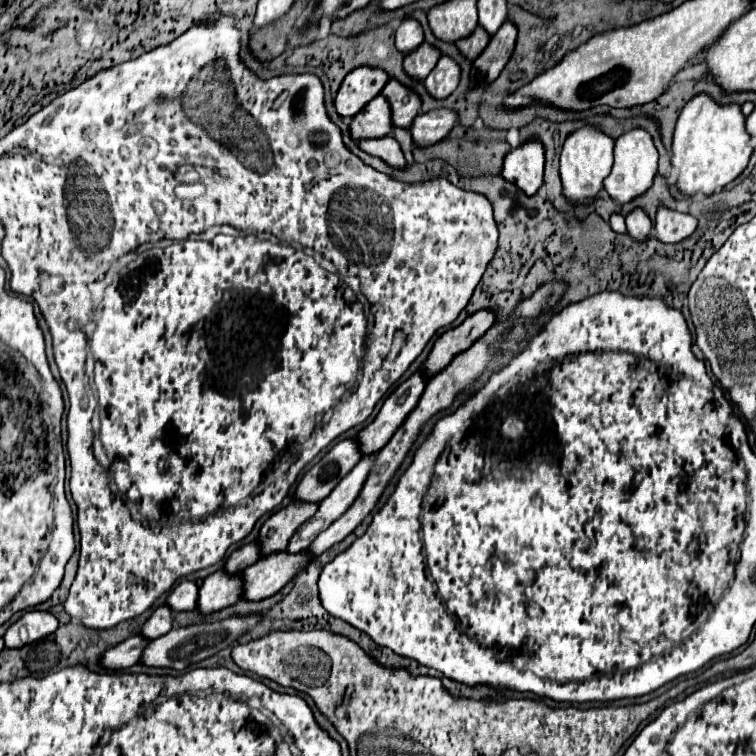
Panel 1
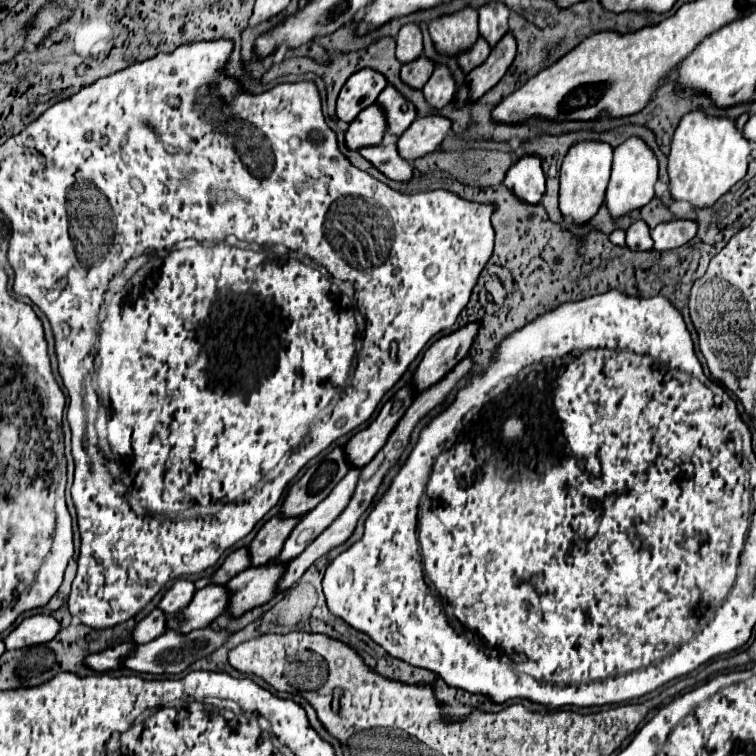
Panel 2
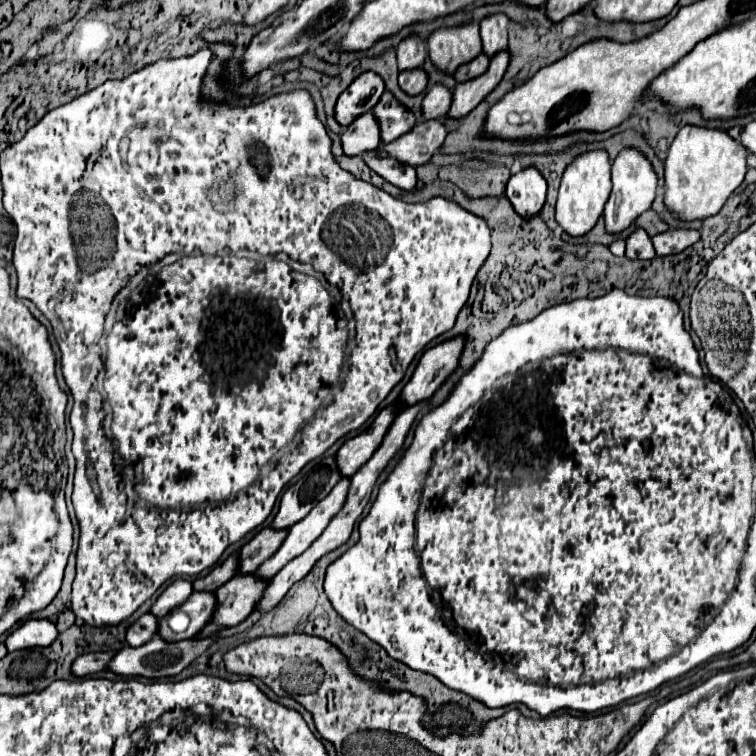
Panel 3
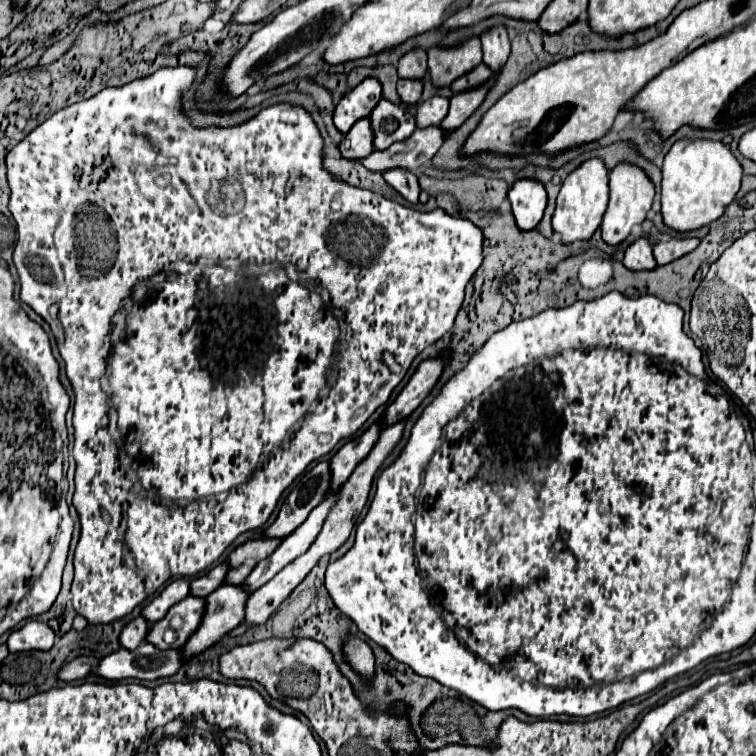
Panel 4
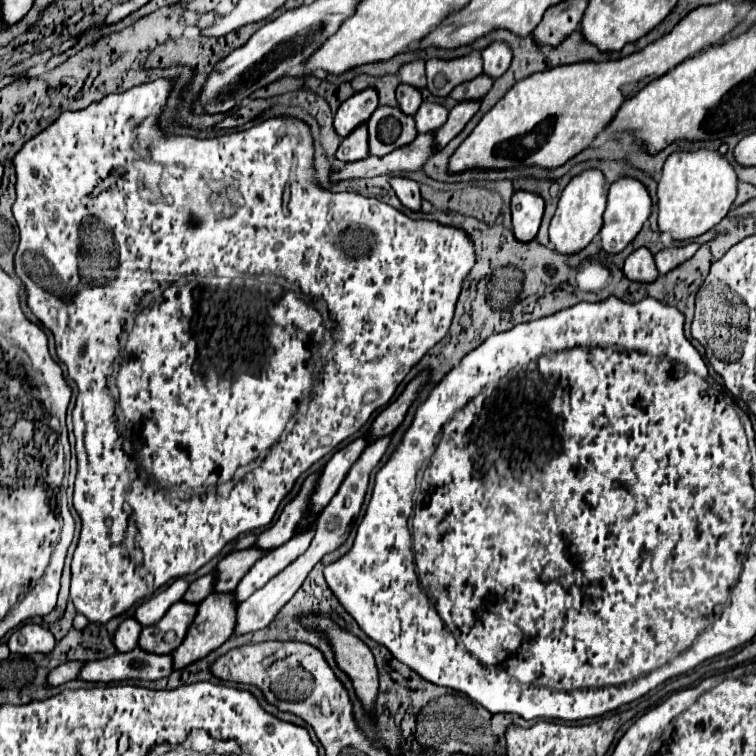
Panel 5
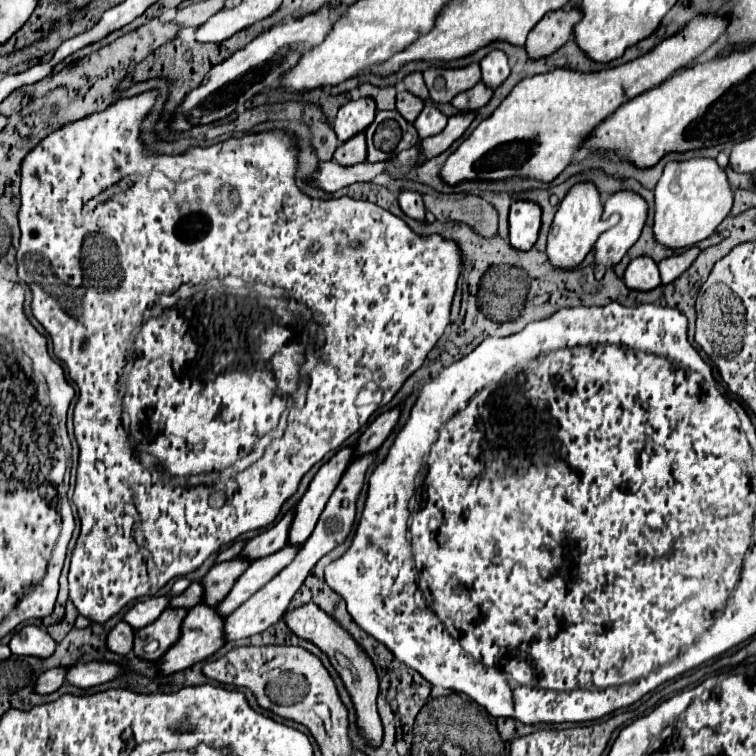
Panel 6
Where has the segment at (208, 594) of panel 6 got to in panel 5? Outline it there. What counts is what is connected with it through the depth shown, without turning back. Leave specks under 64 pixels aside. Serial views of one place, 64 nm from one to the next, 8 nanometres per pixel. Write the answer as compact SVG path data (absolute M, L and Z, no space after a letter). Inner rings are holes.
M250 546L246 550L236 550L236 552L230 552L228 556L224 556L222 562L216 568L220 572L220 578L216 578L216 592L236 590L236 586L244 578L244 574L264 554L268 554L268 552L264 552L264 550L256 548L256 546Z

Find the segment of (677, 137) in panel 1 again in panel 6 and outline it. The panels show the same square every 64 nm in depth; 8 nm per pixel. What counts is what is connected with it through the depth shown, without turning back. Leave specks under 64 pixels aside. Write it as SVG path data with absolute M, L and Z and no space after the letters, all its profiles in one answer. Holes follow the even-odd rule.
M690 158L682 162L668 162L662 178L654 188L656 216L654 236L668 248L688 248L708 238L718 224L730 214L734 192L726 170L714 158Z

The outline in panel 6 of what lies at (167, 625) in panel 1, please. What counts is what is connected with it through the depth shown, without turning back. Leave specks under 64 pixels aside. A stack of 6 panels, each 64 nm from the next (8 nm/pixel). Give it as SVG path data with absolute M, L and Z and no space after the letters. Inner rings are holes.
M118 622L108 634L108 648L120 656L126 656L132 652L132 638L134 630L126 622Z

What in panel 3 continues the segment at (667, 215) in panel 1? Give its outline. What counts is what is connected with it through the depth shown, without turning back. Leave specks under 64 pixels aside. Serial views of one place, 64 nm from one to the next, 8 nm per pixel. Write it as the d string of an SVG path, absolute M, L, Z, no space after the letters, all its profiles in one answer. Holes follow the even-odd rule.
M674 228L674 230L666 230L666 232L652 236L652 242L654 242L658 256L668 256L668 254L674 254L674 252L682 252L684 248L692 246L698 238L700 238L698 230Z

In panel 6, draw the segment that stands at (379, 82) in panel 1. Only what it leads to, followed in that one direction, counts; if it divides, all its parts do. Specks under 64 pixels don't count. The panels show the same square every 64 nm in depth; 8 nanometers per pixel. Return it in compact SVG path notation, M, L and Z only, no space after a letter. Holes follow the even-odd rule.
M358 98L346 102L336 116L334 132L338 134L340 142L346 142L356 132L362 132L368 128L368 124L374 120L376 114L376 102L374 98Z

